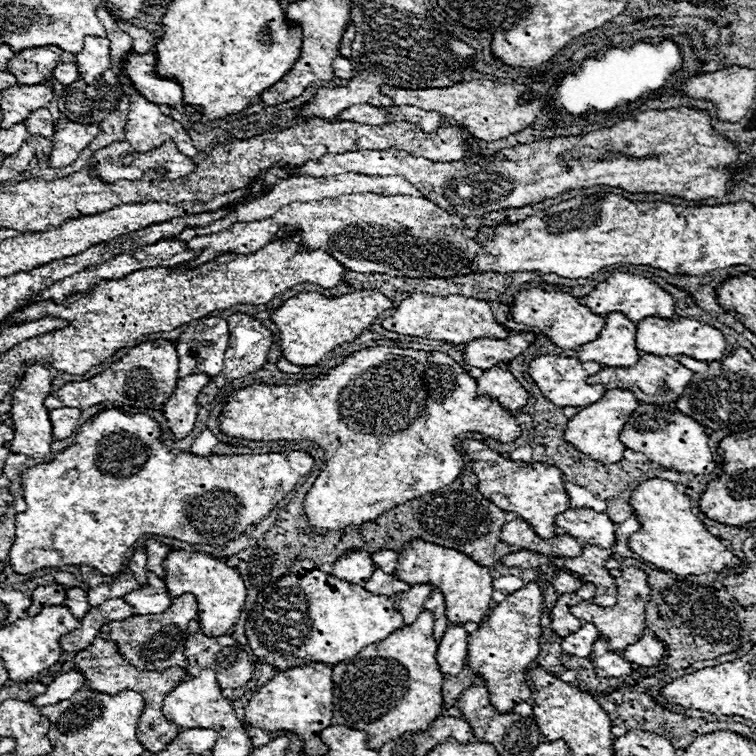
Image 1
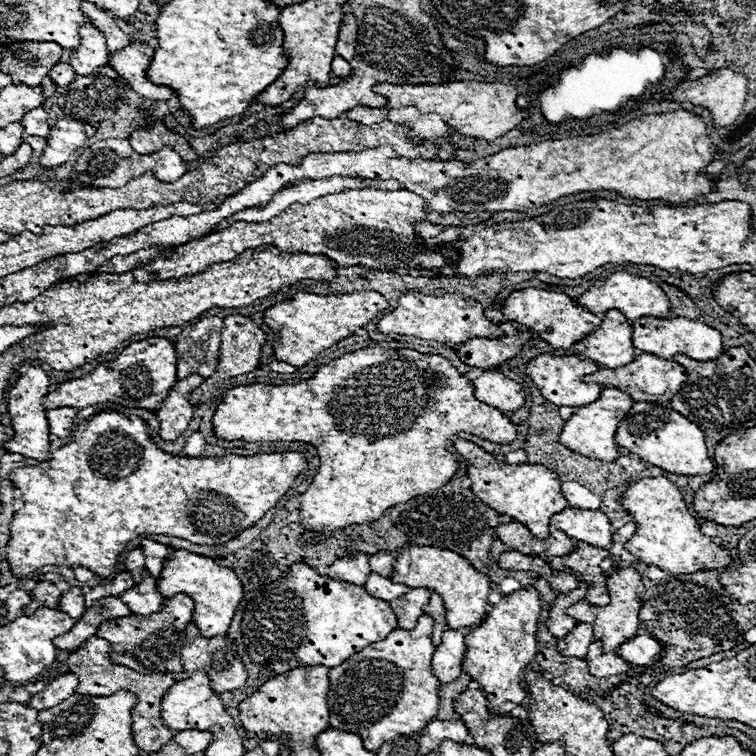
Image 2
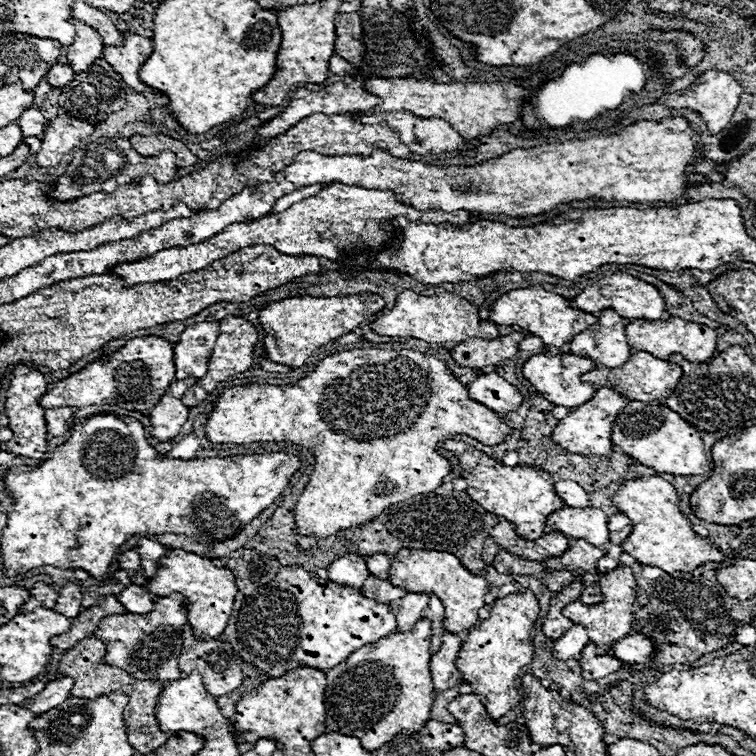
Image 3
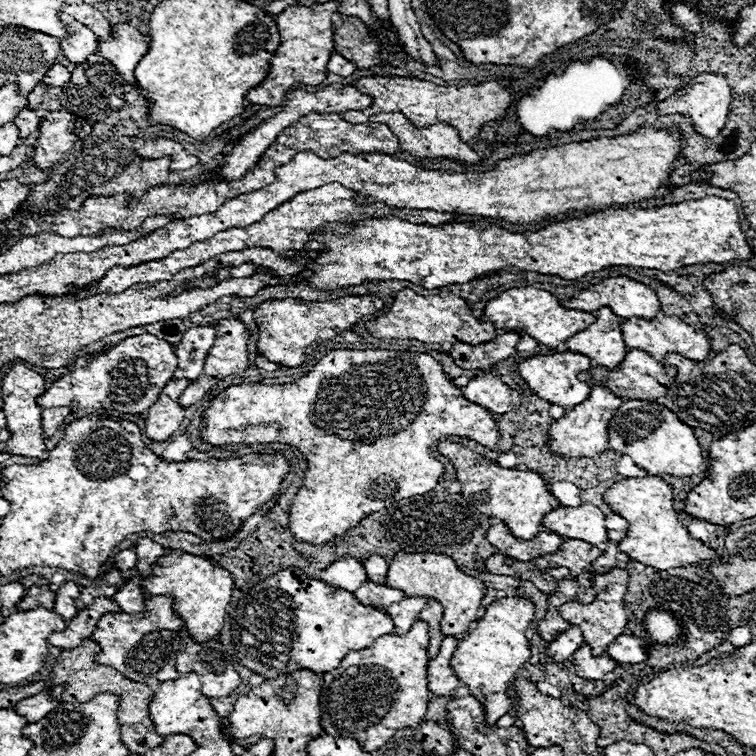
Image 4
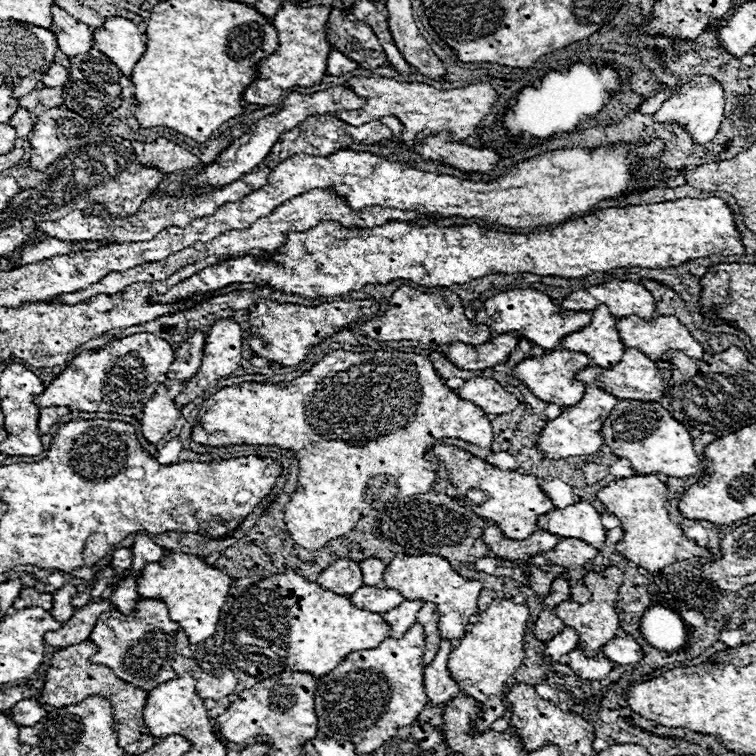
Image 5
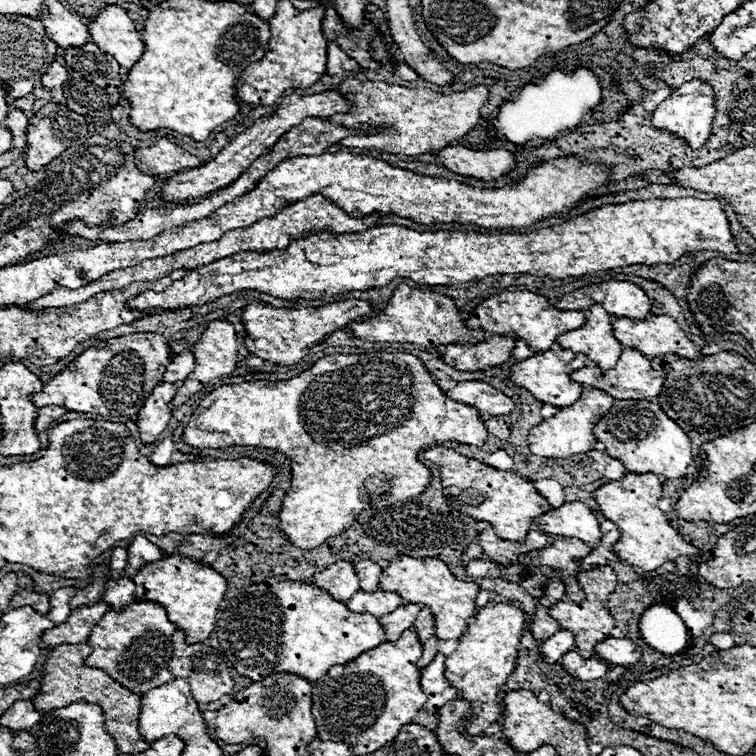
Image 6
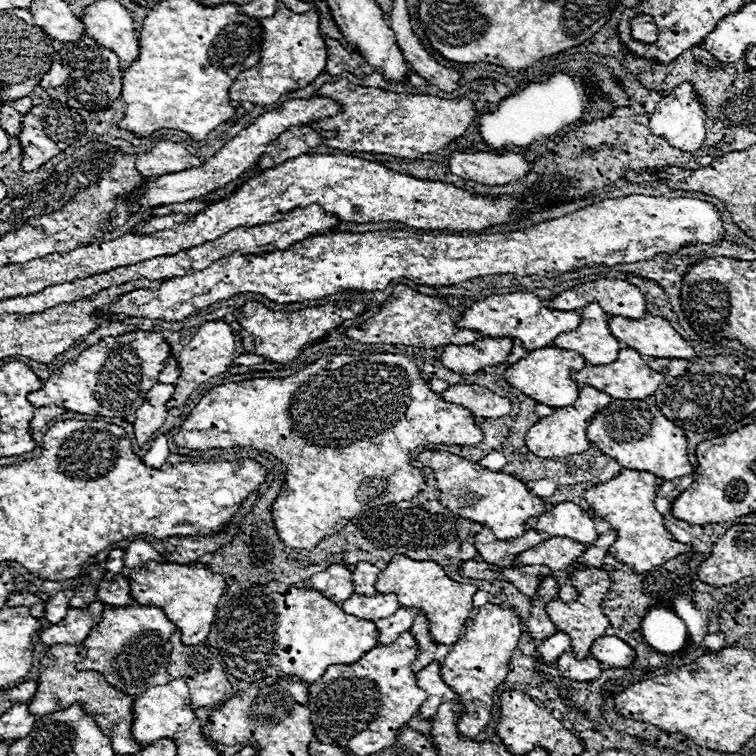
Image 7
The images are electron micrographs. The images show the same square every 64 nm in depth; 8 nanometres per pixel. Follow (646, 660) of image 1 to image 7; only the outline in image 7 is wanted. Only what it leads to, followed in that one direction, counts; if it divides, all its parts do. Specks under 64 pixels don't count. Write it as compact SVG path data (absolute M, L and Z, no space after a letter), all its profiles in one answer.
M602 636L592 642L590 656L610 668L624 668L634 662L636 652L618 636Z

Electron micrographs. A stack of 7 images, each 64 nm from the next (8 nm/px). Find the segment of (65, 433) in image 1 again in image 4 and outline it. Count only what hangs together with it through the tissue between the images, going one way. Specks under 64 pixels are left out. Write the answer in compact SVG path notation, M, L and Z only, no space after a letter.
M42 408L42 432L44 436L52 436L64 424L70 408Z

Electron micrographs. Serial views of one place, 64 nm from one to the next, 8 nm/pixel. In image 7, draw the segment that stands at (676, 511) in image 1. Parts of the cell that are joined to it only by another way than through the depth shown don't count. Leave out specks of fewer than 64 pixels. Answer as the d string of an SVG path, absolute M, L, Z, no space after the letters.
M622 468L612 480L596 484L584 492L586 502L592 506L592 514L606 520L618 534L616 542L608 548L608 554L630 566L634 572L648 572L654 566L662 566L674 556L692 550L688 544L680 544L668 534L662 514L654 508L656 490L658 480L654 474Z

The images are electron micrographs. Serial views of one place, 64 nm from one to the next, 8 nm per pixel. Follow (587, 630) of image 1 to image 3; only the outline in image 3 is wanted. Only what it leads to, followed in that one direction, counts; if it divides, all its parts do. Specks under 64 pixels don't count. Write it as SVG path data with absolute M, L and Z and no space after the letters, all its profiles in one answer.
M574 624L566 634L562 634L560 638L554 640L552 646L552 656L556 660L570 660L570 658L578 658L582 648L588 644L588 632L584 626Z

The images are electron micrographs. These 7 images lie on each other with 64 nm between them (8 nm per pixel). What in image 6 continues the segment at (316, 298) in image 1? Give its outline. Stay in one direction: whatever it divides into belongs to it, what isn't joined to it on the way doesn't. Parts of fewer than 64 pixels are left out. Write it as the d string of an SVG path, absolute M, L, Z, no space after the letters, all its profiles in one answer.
M252 300L244 310L242 310L242 324L244 324L244 344L250 354L260 356L268 362L290 366L296 364L304 358L308 352L308 346L314 346L322 342L324 336L340 330L344 324L356 320L358 316L372 314L372 308L366 300L342 300L342 302L332 302L324 304L318 308L272 308L264 302Z

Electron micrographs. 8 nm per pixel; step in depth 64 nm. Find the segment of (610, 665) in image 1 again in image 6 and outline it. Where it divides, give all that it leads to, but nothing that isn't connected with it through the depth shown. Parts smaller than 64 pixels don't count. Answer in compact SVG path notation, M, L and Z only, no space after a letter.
M576 650L568 652L560 660L562 668L576 680L598 680L608 672L608 664L604 660L598 660L592 656L592 660L584 660Z

